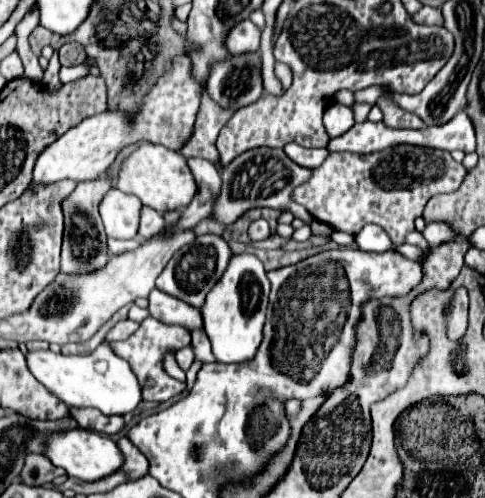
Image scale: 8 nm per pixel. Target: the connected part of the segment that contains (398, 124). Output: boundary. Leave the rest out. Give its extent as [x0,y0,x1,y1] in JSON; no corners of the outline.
[377,88,425,130]

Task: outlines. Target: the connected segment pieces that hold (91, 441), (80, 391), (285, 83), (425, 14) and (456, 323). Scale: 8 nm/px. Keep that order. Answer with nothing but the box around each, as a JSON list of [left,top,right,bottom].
[[43,428,123,482],[25,342,141,414],[275,62,291,90],[411,6,443,26],[447,287,469,340]]

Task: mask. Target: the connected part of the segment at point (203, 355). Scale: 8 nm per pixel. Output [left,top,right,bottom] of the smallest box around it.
[191,330,215,362]

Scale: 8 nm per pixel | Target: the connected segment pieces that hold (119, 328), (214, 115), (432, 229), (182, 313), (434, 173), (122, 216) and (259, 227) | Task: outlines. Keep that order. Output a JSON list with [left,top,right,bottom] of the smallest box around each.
[[107,320,139,342],[179,92,233,164],[421,224,459,246],[147,288,203,330],[291,146,467,244],[99,188,141,238],[249,220,271,242]]

